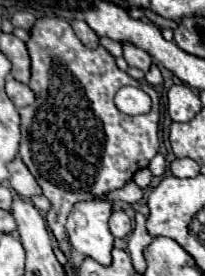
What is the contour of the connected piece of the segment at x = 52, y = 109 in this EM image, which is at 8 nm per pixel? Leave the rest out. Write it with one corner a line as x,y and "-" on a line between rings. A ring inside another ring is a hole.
41,17
41,19
37,19
35,25
33,25
33,29
31,29
31,39
27,41
27,49
29,49
29,57
31,57
31,81
29,81
29,87
33,89
33,93
35,93
37,99
35,99
33,105
19,109
19,115
21,115
21,147
19,147
19,159
21,159
21,161
27,165
27,169
35,175
37,183
39,183
41,189
43,189
43,195
51,201
51,209
49,209
49,213
47,213
47,225
49,225
53,237
57,239
57,245
69,255
69,247
71,247
71,245
67,243
65,221
67,221
67,215
69,215
71,207
73,207
77,201
93,199
93,197
105,195
105,193
109,193
109,191
121,189
129,179
133,179
133,175
135,175
139,169
145,169
145,167
149,165
149,161
159,153
159,95
155,93
155,89
153,89
147,81
143,81
143,79
141,79
141,81
135,81
135,79
131,79
125,71
121,71
121,69
115,65
115,57
113,57
103,45
97,45
95,49
83,45
83,43
77,39
77,35
73,33
71,25
69,25
65,19
59,19
59,17
-
123,85
135,85
135,87
143,89
143,91
151,97
151,101
153,101
151,111
145,113
145,115
133,115
133,117
121,113
121,111
115,107
113,97
115,97
115,93
117,93

